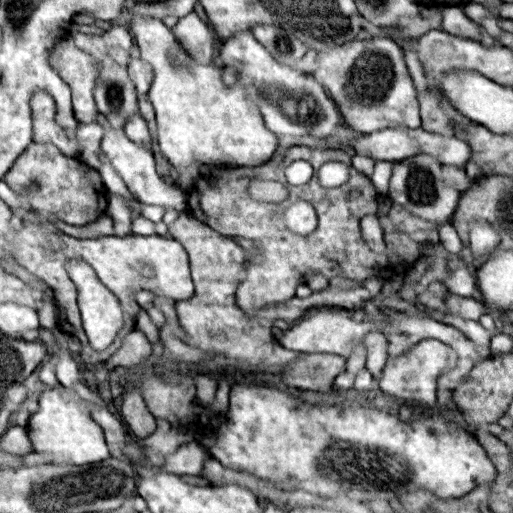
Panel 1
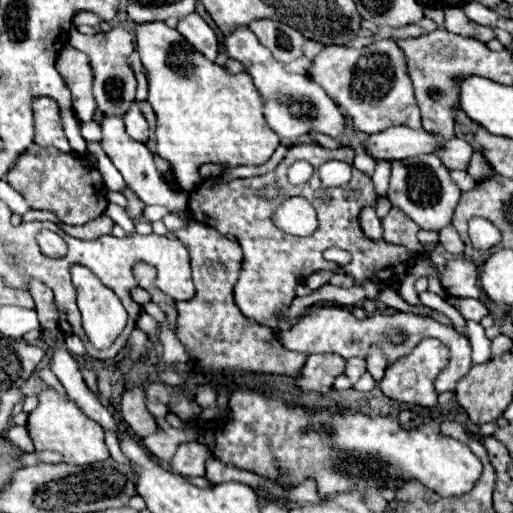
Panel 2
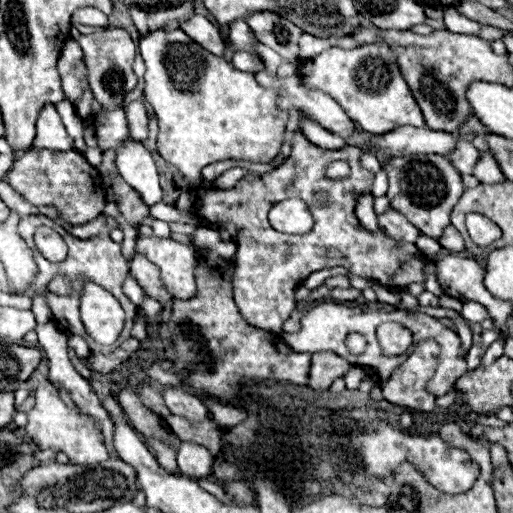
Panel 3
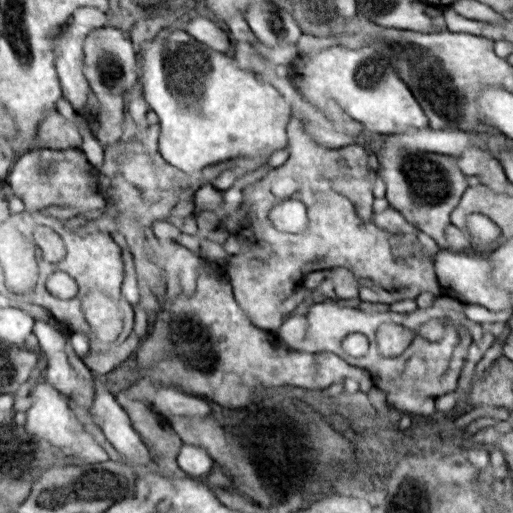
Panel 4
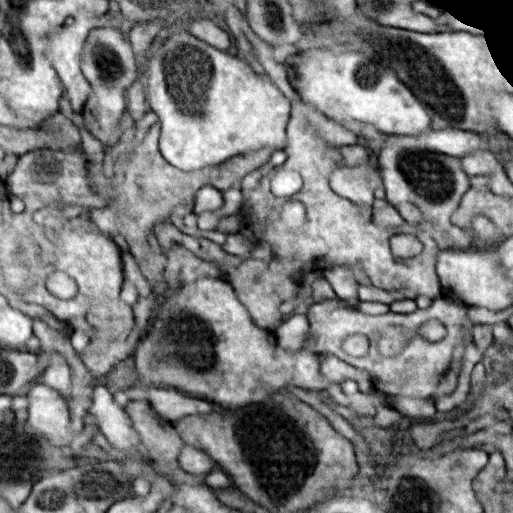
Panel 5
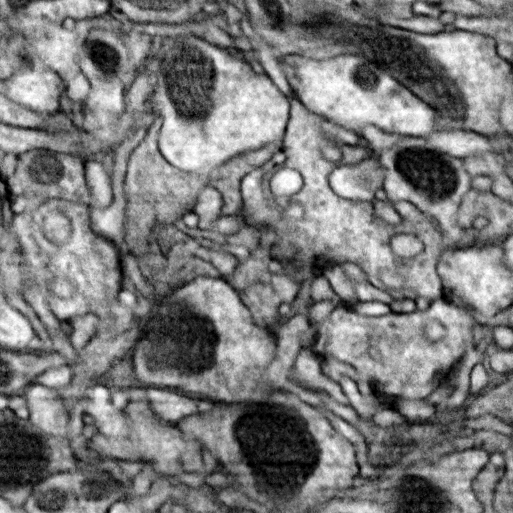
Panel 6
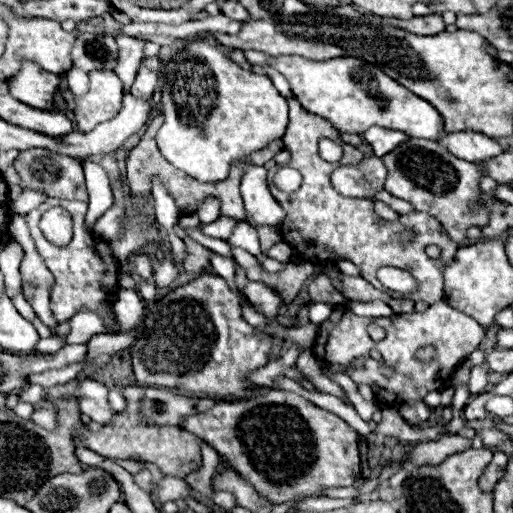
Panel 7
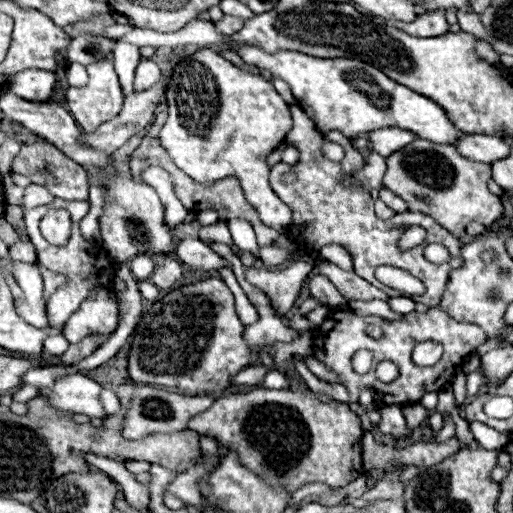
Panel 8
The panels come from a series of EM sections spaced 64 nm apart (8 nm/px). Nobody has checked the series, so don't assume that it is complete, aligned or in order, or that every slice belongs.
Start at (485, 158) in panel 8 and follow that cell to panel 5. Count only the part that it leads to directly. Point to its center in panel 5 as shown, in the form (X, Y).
(456, 143)

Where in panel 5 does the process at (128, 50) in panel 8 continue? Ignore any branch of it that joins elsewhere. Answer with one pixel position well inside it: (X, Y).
(142, 37)

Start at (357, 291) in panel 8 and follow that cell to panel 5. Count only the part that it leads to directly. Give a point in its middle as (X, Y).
(366, 294)

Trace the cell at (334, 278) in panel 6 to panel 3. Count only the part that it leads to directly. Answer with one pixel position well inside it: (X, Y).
(343, 295)

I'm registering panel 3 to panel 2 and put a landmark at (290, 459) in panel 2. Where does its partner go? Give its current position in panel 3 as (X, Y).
(290, 459)

